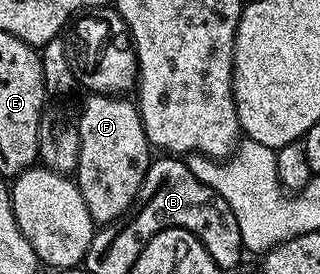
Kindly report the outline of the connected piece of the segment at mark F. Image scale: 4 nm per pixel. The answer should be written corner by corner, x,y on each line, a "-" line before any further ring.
89,95
85,101
85,110
75,124
79,131
79,159
75,170
75,180
83,195
83,203
87,203
87,211
91,219
101,227
109,227
120,222
133,205
137,193
141,189
143,179
149,170
151,146
145,128
141,122
141,110
121,95

